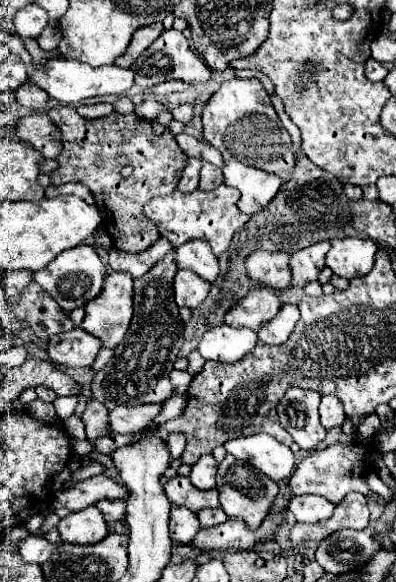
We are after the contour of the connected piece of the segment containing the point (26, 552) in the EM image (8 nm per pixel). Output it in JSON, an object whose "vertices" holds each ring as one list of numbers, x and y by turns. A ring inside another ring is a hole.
{"vertices":[[29,535,27,539,19,541,19,557,23,563,43,563,51,557,53,549,57,545,49,543,45,537,35,537,35,535]]}

